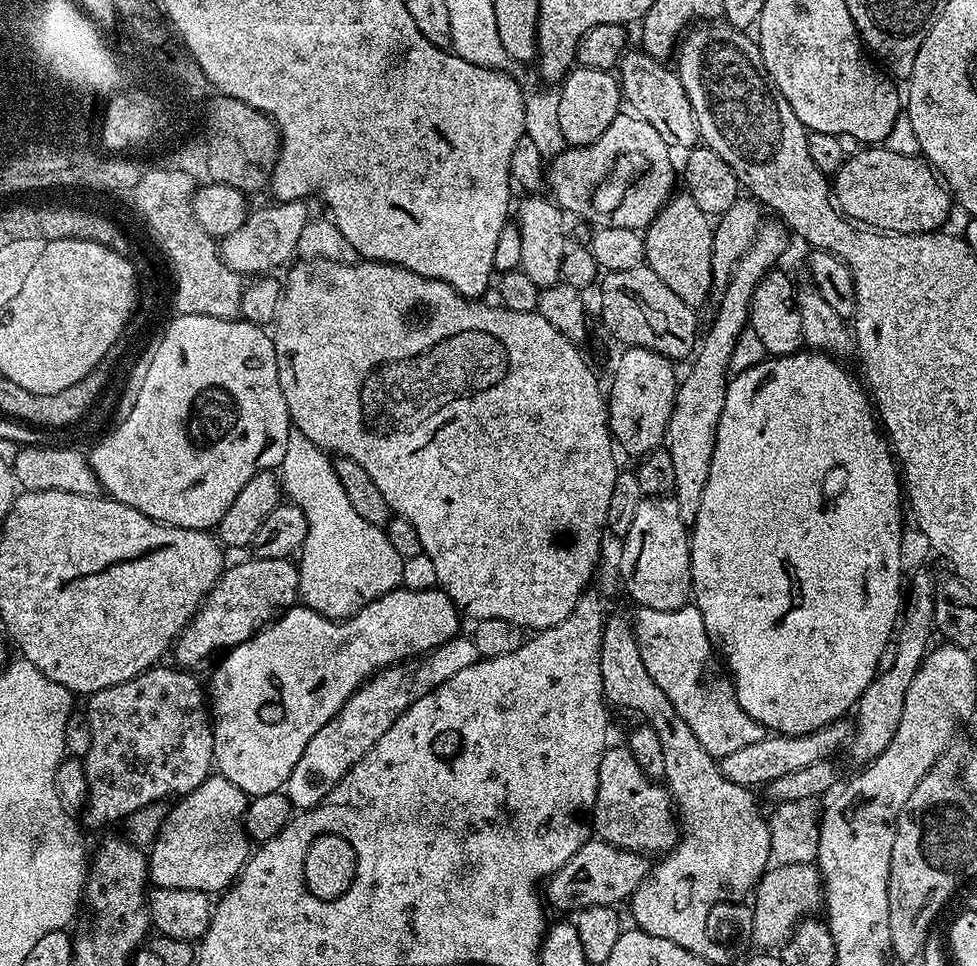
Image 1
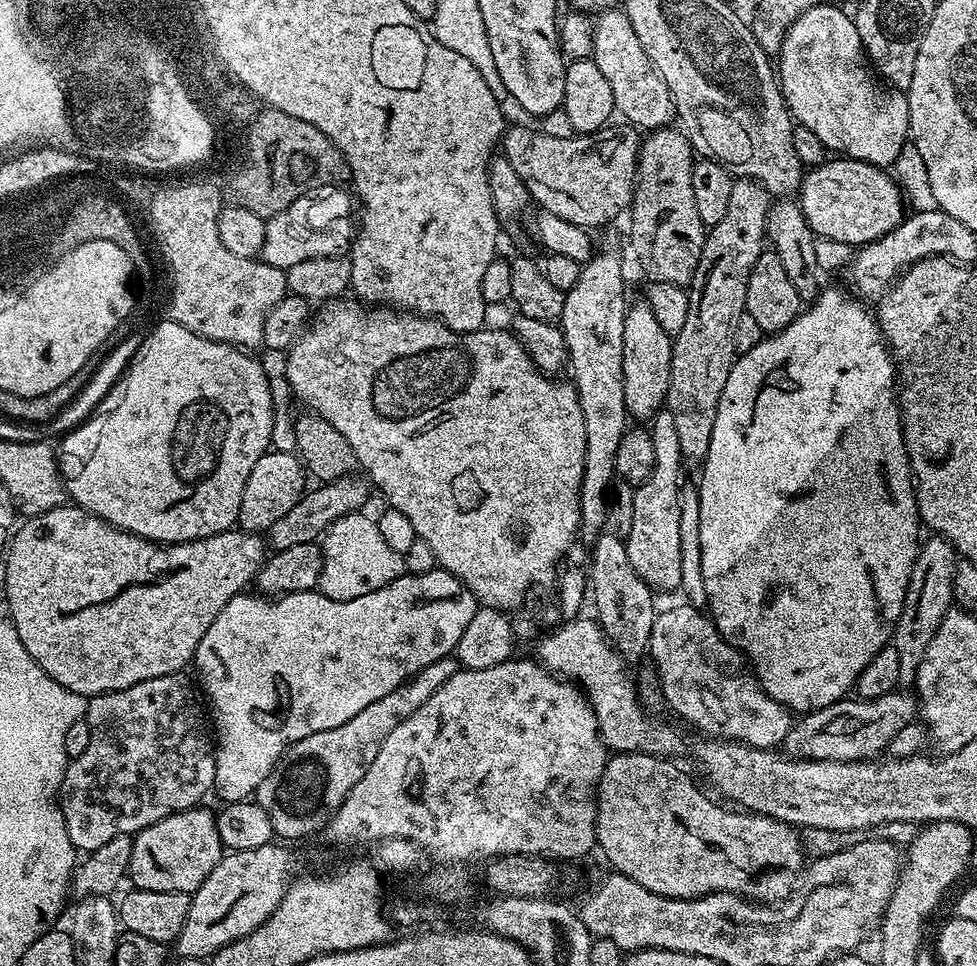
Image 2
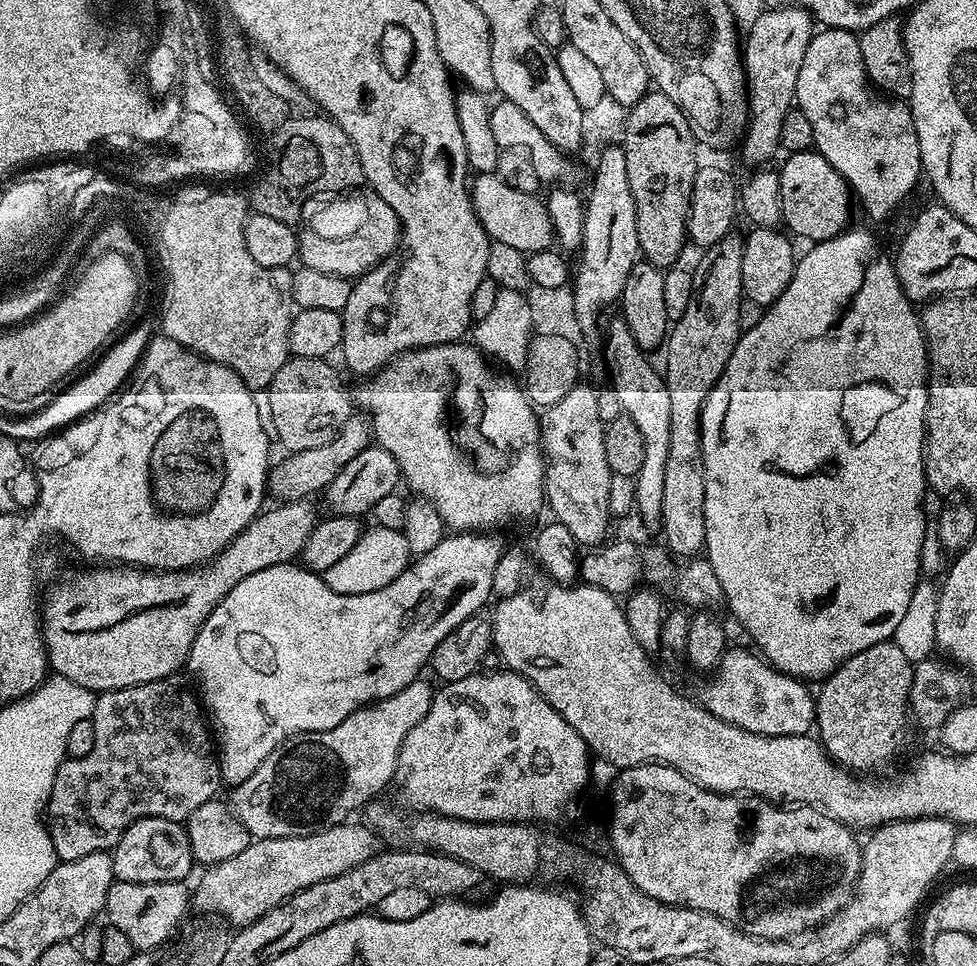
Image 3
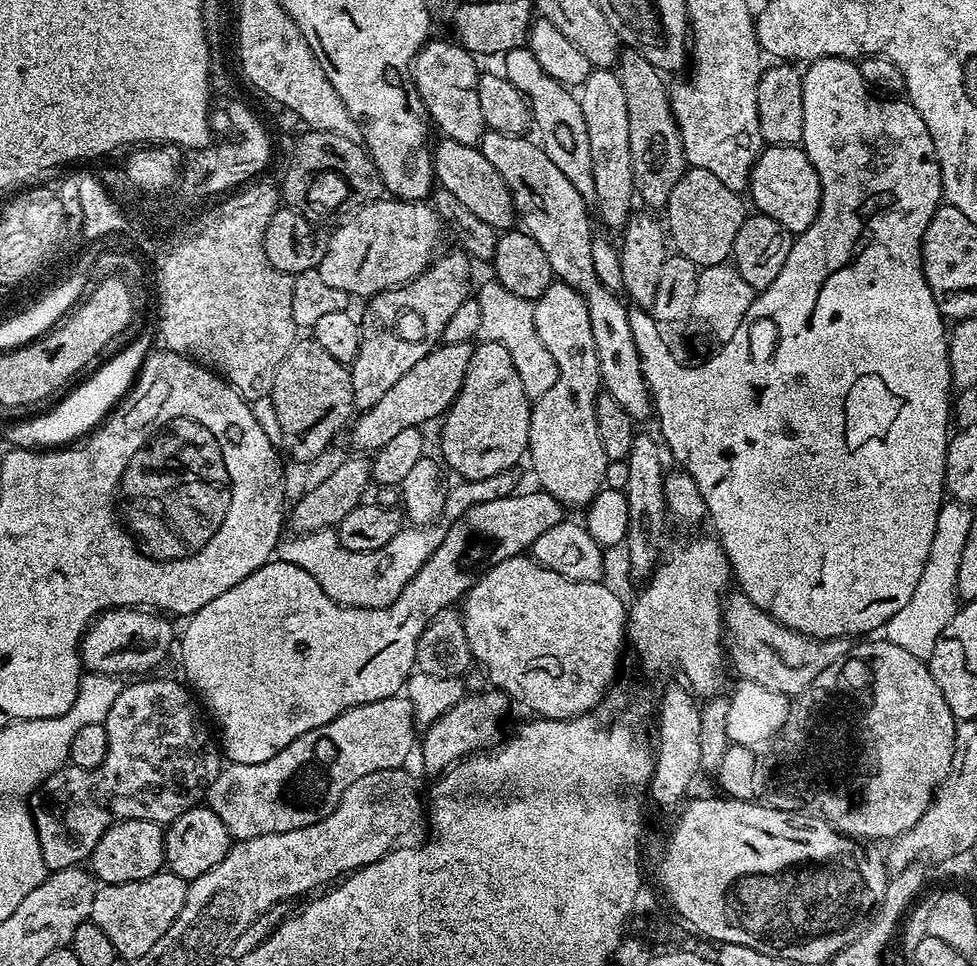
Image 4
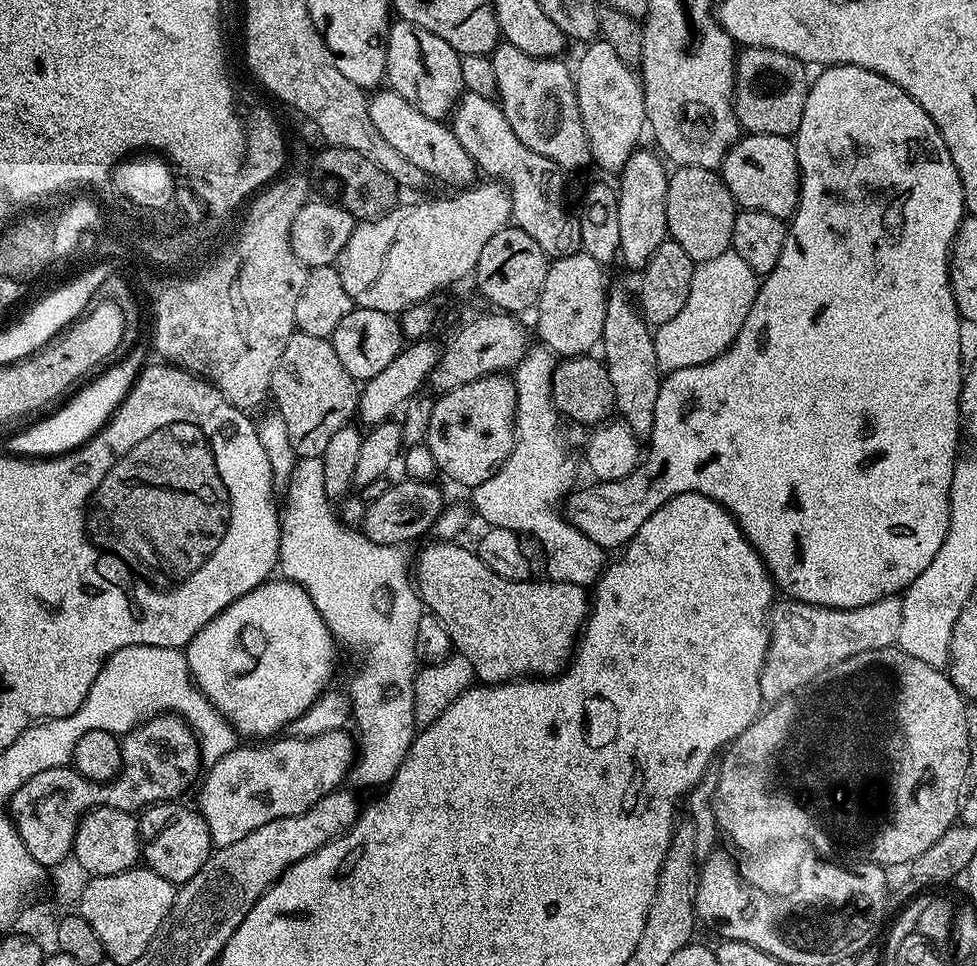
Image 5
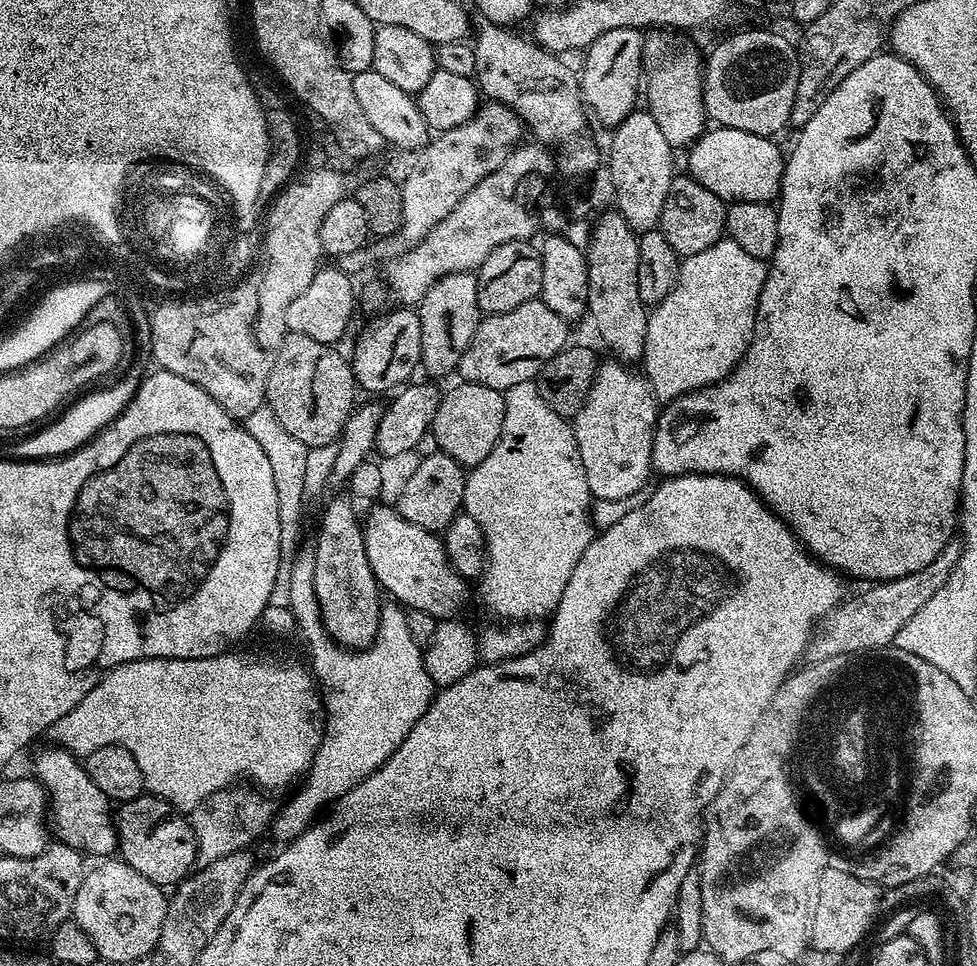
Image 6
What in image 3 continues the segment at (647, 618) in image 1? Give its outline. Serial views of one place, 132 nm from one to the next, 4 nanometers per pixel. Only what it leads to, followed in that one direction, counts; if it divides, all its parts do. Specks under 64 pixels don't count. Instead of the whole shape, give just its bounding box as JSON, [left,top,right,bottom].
[698,647,816,736]

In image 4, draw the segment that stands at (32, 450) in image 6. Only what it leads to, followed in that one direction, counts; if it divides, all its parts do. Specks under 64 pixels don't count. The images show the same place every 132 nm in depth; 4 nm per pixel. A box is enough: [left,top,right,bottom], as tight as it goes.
[4,332,154,448]

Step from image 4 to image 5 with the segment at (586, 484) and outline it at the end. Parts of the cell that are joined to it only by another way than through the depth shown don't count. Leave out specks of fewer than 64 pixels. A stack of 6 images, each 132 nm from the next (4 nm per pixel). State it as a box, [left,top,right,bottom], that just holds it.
[534,250,610,357]

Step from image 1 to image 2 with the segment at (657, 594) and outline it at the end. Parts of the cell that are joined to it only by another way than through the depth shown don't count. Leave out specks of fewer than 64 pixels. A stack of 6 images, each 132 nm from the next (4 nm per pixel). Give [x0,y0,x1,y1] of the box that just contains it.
[626,410,686,593]

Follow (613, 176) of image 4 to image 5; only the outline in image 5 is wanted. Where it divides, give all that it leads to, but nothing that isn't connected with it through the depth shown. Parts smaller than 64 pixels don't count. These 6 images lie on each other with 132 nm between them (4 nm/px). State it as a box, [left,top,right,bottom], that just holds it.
[574,38,646,173]

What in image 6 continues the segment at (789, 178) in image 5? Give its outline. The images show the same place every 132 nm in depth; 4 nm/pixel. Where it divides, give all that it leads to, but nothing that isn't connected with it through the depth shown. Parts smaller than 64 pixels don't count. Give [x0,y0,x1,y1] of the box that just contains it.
[687,126,785,202]

